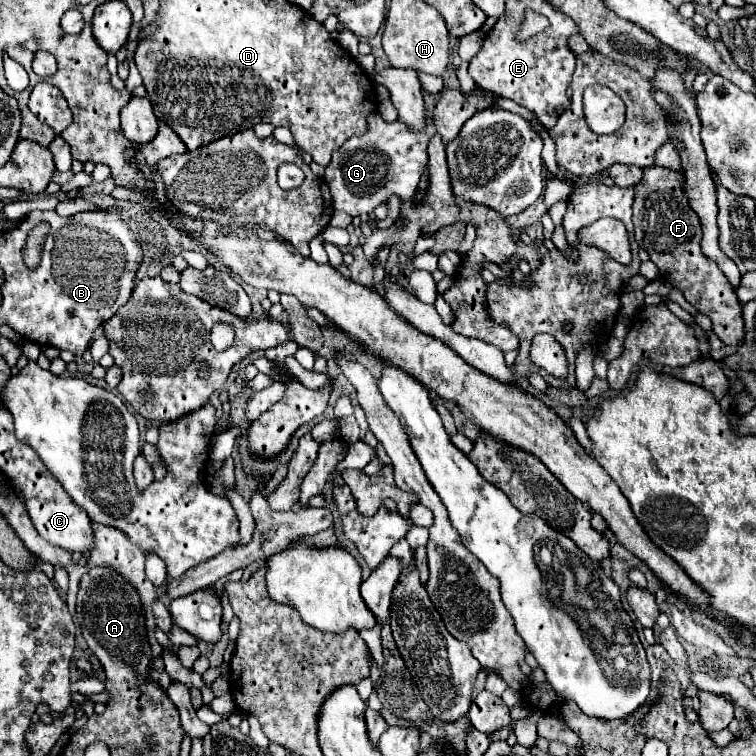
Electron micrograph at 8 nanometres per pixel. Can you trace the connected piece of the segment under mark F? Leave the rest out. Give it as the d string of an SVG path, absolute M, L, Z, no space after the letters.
M649 166L643 170L641 184L635 184L633 202L635 240L649 252L651 262L657 264L659 274L673 288L679 288L687 302L691 302L701 314L713 322L713 332L723 344L735 344L745 336L745 324L741 316L741 302L737 300L733 286L725 280L725 274L717 262L709 260L701 252L701 222L693 212L689 200L685 200L685 188L681 188L681 172Z

